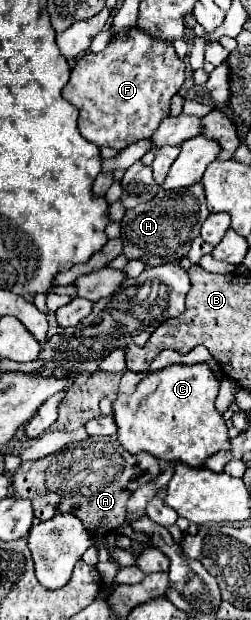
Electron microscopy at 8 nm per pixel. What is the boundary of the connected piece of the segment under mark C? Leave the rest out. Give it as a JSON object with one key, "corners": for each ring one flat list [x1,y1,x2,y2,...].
{"corners":[[206,363,170,365,148,373,132,395,120,393,114,401,114,419,118,425,116,437,120,445,132,455,144,451,168,463,182,461,196,469,204,467,208,457,222,449,230,449,228,427,214,407,218,387,220,381]]}

